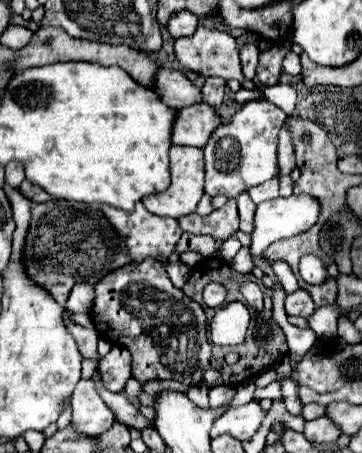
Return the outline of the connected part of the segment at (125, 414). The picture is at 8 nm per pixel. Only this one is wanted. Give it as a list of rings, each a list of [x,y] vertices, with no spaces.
[[[102,382],[96,384],[96,390],[98,390],[98,394],[104,398],[104,402],[110,406],[110,410],[116,414],[116,418],[118,418],[122,424],[132,426],[132,428],[138,428],[138,430],[144,430],[144,426],[146,426],[146,428],[152,428],[152,426],[154,426],[154,420],[144,418],[144,416],[140,414],[140,410],[126,400],[124,392],[122,392],[122,396],[112,394],[110,390],[106,390],[106,386],[102,386]]]

